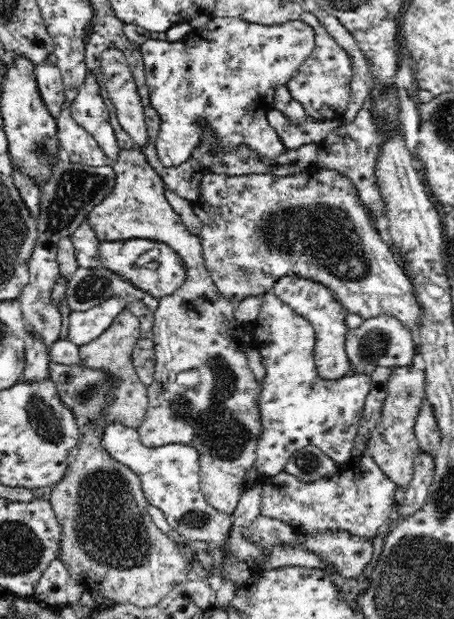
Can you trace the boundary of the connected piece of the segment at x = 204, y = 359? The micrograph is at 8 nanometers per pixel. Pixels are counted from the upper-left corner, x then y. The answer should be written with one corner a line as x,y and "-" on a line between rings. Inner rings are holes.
106,49
101,57
101,66
105,79
105,88
107,89
109,98
114,104
115,113
113,117
116,117
120,122
120,126
124,131
130,135
130,138
133,139
134,148
124,148
120,151
120,157
116,161
111,163
111,167
115,169
116,173
116,187
112,190
112,193
108,195
107,199
100,203
98,206
94,207
90,214
88,214
87,223
89,227
96,233
97,238
101,242
111,242
116,240
127,240
127,239
151,239
156,240
157,242
162,242
168,244
181,258
184,260
185,265
185,281
176,289
171,295
160,298
160,305
154,314
153,321
153,340
155,343
155,356
156,356
156,365
155,365
155,374
154,381
147,386
149,405
145,415
145,418
142,420
140,427
137,427
137,431
140,433
140,441
143,441
148,447
160,447
168,444
186,444
192,447
195,447
199,451
199,464
200,464
200,477
201,481
201,490
204,494
204,497
207,499
207,502
211,504
212,507
218,509
218,511
227,512
228,514
233,514
236,506
239,502
239,497
241,496
242,489
241,483
245,479
244,473
246,468
255,467
256,463
256,442
261,437
261,423
260,423
260,410
257,405
257,395
259,393
259,384
253,371
249,368
249,363
245,354
245,345
246,341
243,335
247,332
248,327
236,319
235,317
235,308
236,305
228,302
217,289
217,285
213,282
207,267
205,266
205,259
203,256
203,249
201,246
201,238
199,236
193,235
191,232
188,232
188,229
184,226
180,216
174,211
174,208
168,204
167,199
167,185
164,184
164,179
159,173
156,172
156,169
152,168
152,165
148,164
147,155
144,153
144,147
147,145
148,134
151,132
148,129
145,123
144,107
141,102
141,97
138,95
138,90
136,87
136,82
133,78
133,73
130,71
130,66
128,65
126,56
118,49
-
188,369
196,369
199,372
199,382
196,384
195,388
182,388
180,385
176,384
176,374
180,371
186,371

